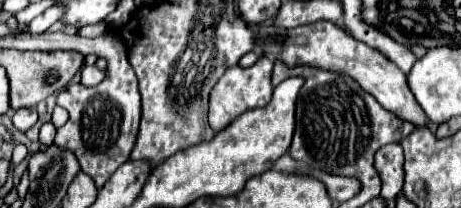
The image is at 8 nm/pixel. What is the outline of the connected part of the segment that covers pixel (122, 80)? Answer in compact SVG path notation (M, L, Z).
M43 32L37 36L35 50L77 50L83 54L95 54L107 60L109 80L103 80L91 90L63 90L57 96L57 104L69 112L69 122L57 130L55 146L69 150L77 156L79 166L89 174L97 188L109 180L109 176L129 160L137 136L137 124L141 118L141 96L137 90L137 76L127 60L125 42L117 34L99 38L81 38L65 32Z

